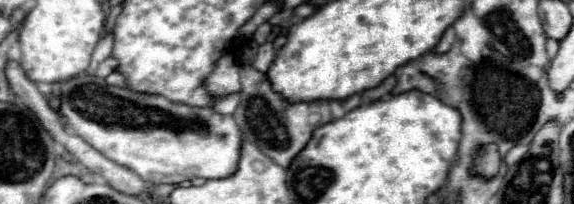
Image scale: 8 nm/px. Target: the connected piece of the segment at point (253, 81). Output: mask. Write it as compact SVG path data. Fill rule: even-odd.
M249 65L241 67L241 103L235 109L233 117L243 131L245 137L251 137L267 157L271 157L275 163L287 167L291 165L295 153L303 149L303 145L309 141L313 129L319 125L325 125L331 121L331 111L329 111L329 101L317 99L317 101L299 101L291 103L287 101L281 93L273 91L271 81L267 79L265 73L255 71Z

